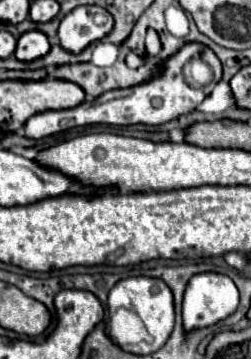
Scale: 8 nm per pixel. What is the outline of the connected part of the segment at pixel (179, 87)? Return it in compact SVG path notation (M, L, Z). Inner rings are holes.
M185 44L173 58L169 58L163 66L163 74L147 84L133 86L133 88L123 88L123 90L109 90L95 98L93 102L83 102L75 108L69 110L49 110L35 114L25 122L25 138L31 140L41 140L77 126L89 126L89 124L113 124L113 126L131 126L131 124L147 124L147 126L159 126L165 122L171 122L179 118L181 114L193 112L213 90L213 86L221 80L221 62L217 56L203 44ZM191 58L199 58L207 62L213 70L213 82L203 86L203 88L191 88L185 78L183 78L183 66Z

